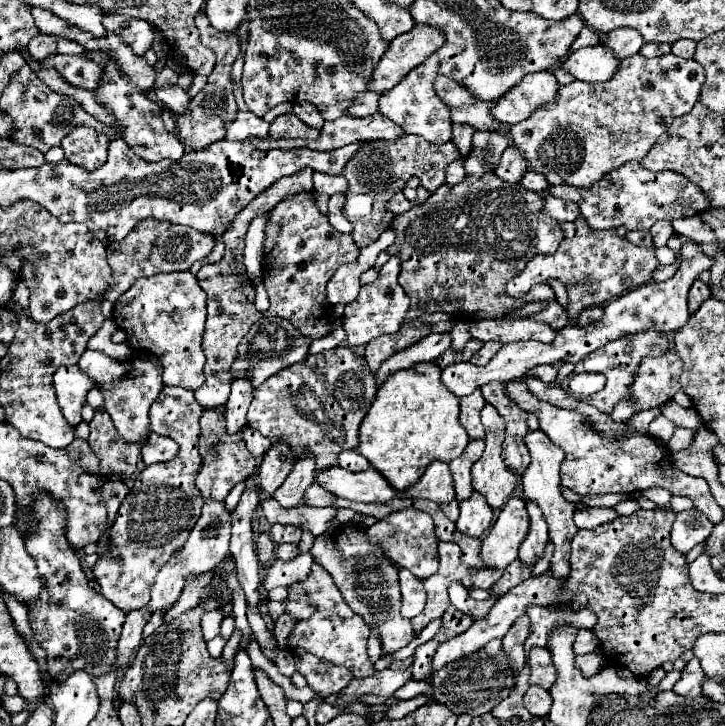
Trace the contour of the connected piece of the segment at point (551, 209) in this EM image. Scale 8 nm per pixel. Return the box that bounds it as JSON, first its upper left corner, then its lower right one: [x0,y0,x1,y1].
[543,196,579,222]

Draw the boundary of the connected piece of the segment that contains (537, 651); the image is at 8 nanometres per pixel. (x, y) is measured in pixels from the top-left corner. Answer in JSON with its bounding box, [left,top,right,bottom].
[529,648,557,690]

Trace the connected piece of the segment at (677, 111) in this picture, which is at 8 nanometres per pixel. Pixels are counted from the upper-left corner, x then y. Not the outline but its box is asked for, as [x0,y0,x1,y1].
[511,54,705,188]

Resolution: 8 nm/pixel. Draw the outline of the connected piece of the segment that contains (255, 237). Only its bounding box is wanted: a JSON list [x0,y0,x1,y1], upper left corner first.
[243,214,267,284]

